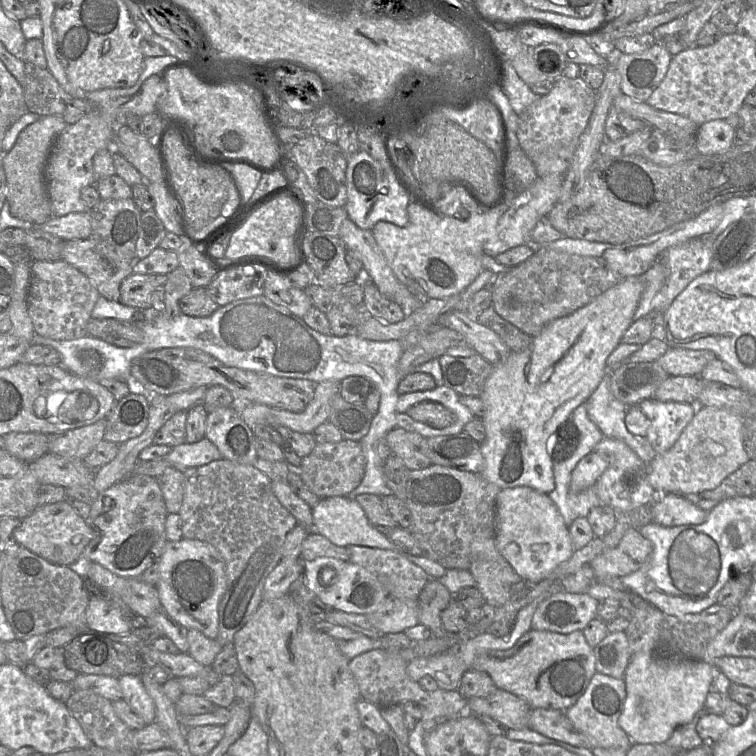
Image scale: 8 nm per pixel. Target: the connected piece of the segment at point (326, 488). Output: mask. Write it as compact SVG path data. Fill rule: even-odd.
M342 439L338 443L316 443L312 452L302 458L298 472L307 488L320 499L347 497L361 483L365 464L361 443Z

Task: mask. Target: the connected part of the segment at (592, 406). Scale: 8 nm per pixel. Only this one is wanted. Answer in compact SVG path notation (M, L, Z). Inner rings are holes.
M605 374L594 392L586 400L589 419L600 429L604 437L623 441L646 464L656 455L645 438L631 434L625 426L627 407L611 393L611 375Z

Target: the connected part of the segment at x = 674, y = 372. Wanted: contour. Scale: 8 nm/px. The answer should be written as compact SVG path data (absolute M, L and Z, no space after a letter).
M669 348L656 362L669 376L699 376L715 358L712 351Z

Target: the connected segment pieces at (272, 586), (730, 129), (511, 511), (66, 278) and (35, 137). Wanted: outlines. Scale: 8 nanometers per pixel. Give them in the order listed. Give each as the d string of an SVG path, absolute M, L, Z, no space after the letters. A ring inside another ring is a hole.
M301 557L281 558L265 580L263 599L271 600L288 594L291 583L303 574L304 563Z
M724 119L706 122L698 127L695 148L700 155L722 154L734 146L736 127Z
M526 486L504 488L498 492L495 544L498 552L527 583L538 583L551 577L556 568L568 561L574 553L569 527L548 494Z
M35 260L31 264L27 309L35 333L55 340L72 340L86 334L93 308L100 297L91 281L66 261Z
M62 115L41 116L18 136L13 148L3 158L6 176L6 201L11 213L31 225L40 225L51 217L51 205L46 188L44 170L57 137L68 124Z

